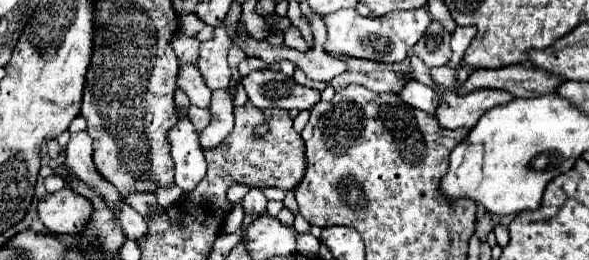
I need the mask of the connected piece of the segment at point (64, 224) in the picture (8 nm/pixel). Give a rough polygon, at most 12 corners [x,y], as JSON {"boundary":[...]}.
{"boundary":[[65,187],[41,197],[37,215],[51,233],[79,235],[93,203]]}

